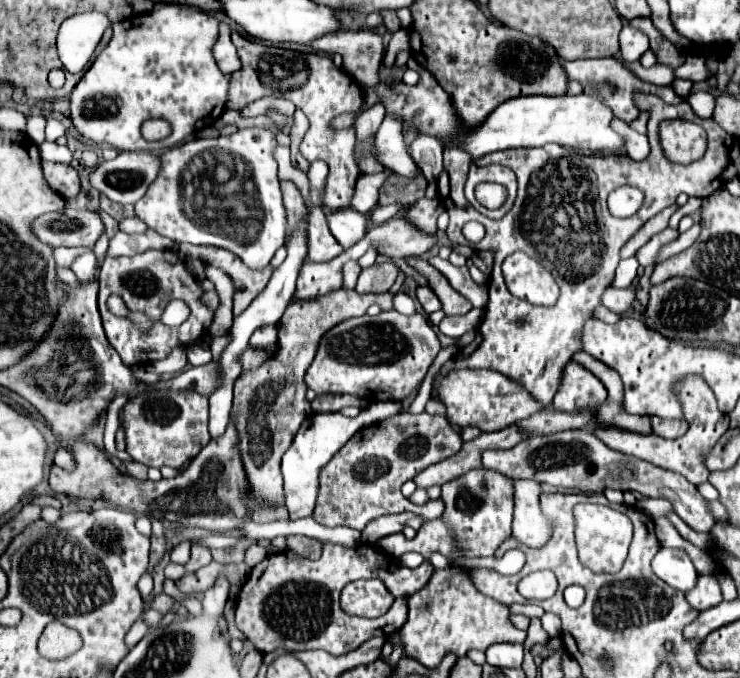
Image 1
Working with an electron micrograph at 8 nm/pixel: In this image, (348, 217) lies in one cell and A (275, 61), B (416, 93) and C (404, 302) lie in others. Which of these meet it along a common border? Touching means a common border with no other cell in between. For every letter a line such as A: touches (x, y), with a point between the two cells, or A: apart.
A: touches (341, 209)
B: apart
C: apart

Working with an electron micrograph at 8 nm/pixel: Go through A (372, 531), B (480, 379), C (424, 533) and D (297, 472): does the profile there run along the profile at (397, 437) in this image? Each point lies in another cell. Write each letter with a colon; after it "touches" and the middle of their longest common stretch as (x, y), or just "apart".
A: touches (394, 514)
B: touches (448, 420)
C: touches (438, 516)
D: touches (338, 451)

